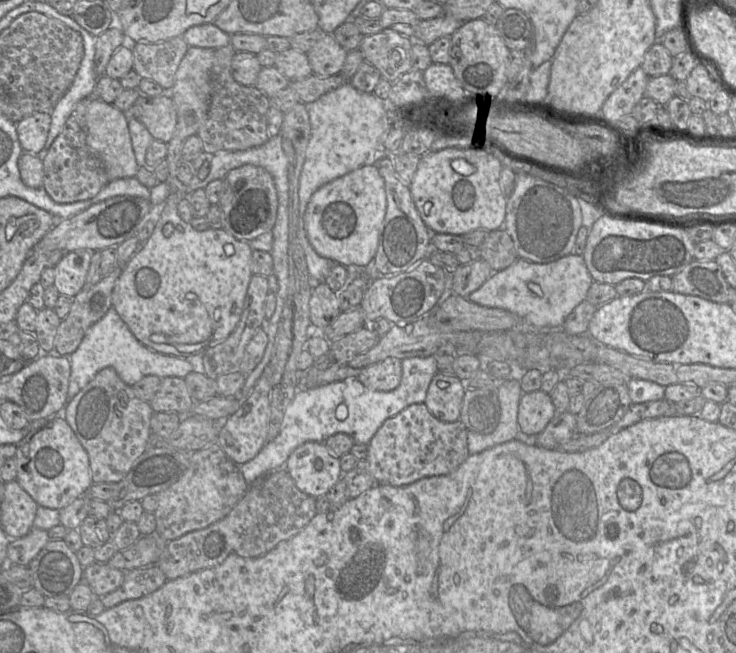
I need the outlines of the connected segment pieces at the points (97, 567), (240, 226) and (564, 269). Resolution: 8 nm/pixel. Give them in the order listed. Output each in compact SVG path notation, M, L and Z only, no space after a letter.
M94 562L84 568L83 581L96 596L102 597L118 589L124 581L124 571L107 563Z
M246 164L231 170L223 179L218 204L224 215L223 230L239 241L250 242L272 231L278 210L278 196L272 176L263 168Z
M569 254L550 263L518 258L509 267L493 272L468 299L481 306L508 310L536 329L559 329L575 307L586 299L593 281L583 255Z

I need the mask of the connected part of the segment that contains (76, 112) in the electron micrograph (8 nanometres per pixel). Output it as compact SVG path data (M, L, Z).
M91 97L78 102L43 158L43 187L57 203L67 204L88 200L96 196L109 182L103 163L95 157L86 144L85 114Z

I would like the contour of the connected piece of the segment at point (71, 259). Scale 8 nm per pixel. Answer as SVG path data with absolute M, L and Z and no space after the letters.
M79 249L66 253L54 267L54 285L60 295L74 298L85 286L92 252Z

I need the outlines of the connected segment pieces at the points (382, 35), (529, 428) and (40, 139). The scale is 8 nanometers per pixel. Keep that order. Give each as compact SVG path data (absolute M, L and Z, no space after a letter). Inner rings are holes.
M385 29L363 37L359 50L364 61L379 70L391 83L412 69L413 39L396 31Z
M539 389L523 393L519 403L518 424L527 435L540 434L556 416L550 395Z
M35 112L16 124L23 152L39 154L44 148L51 126L50 112Z

